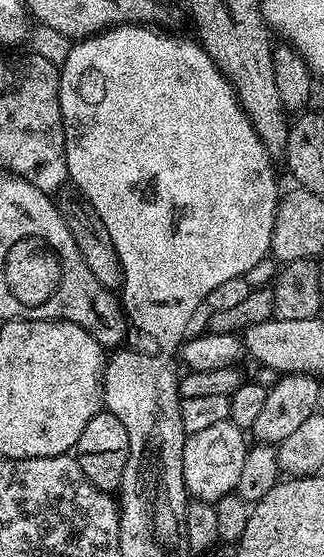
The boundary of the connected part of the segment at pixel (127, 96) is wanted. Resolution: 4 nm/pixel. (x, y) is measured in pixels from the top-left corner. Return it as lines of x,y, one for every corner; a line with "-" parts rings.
137,25
111,27
110,30
95,35
93,39
75,42
67,60
60,64
58,76
69,182
75,183
73,186
80,192
81,198
87,199
92,209
100,213
100,221
104,221
104,229
108,229
112,245
116,245
116,253
122,266
120,298
127,320
132,324
133,330
135,327
136,330
143,331
148,338
154,339
155,345
159,347
155,348
162,353
166,353
169,347
177,348
180,341
187,338
186,330
189,329
198,306
201,308
205,304
208,293
212,293
216,285
224,285
224,281
249,276
249,271
262,258
270,255
272,225
276,221
276,209
280,198
278,179
274,176
272,167
273,160
264,149
260,137
256,137
256,129
252,129
252,121
248,121
229,81
222,76
212,57
208,57
201,43
193,38
181,39
178,35
170,34
174,33

